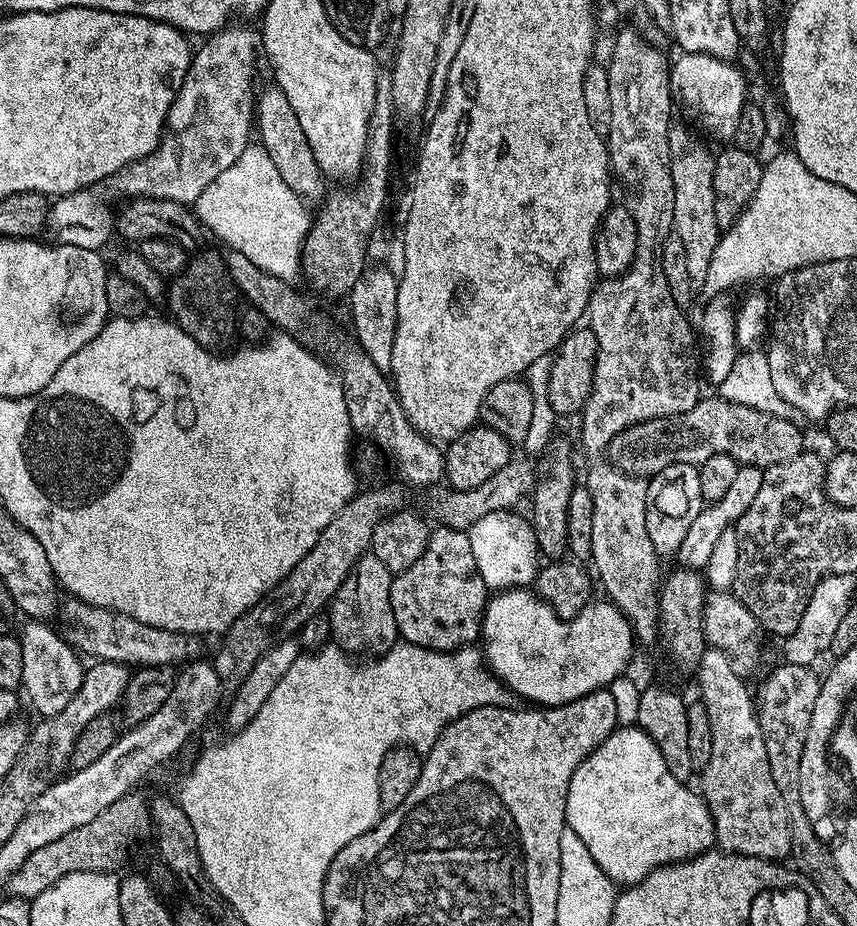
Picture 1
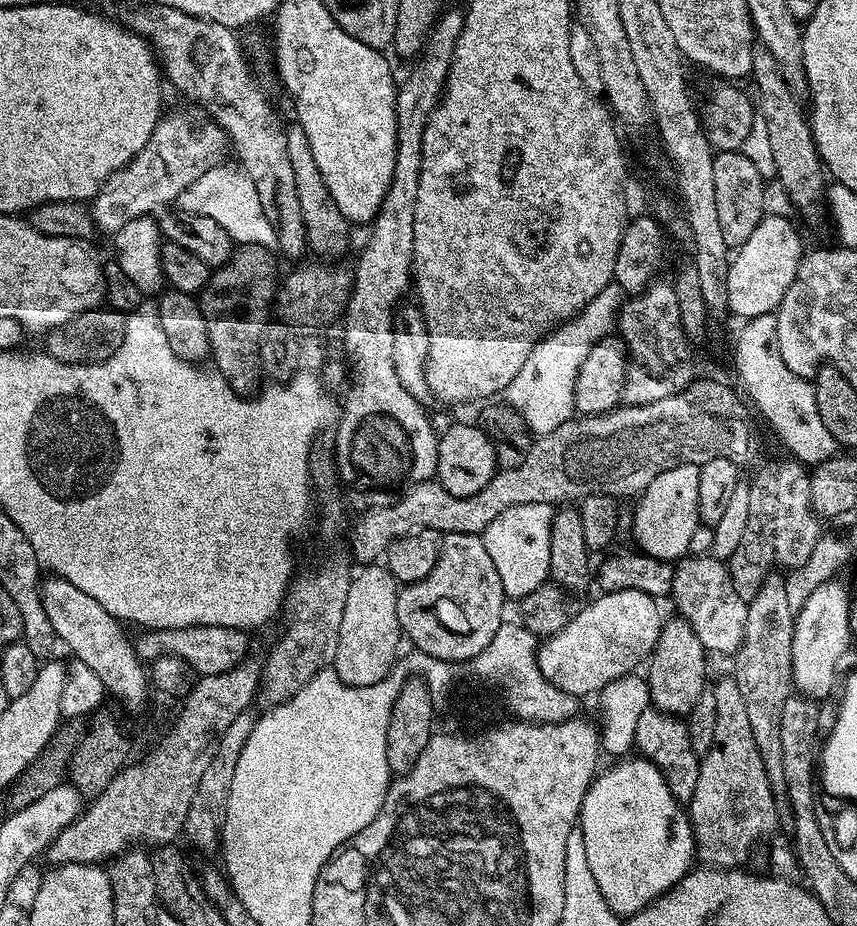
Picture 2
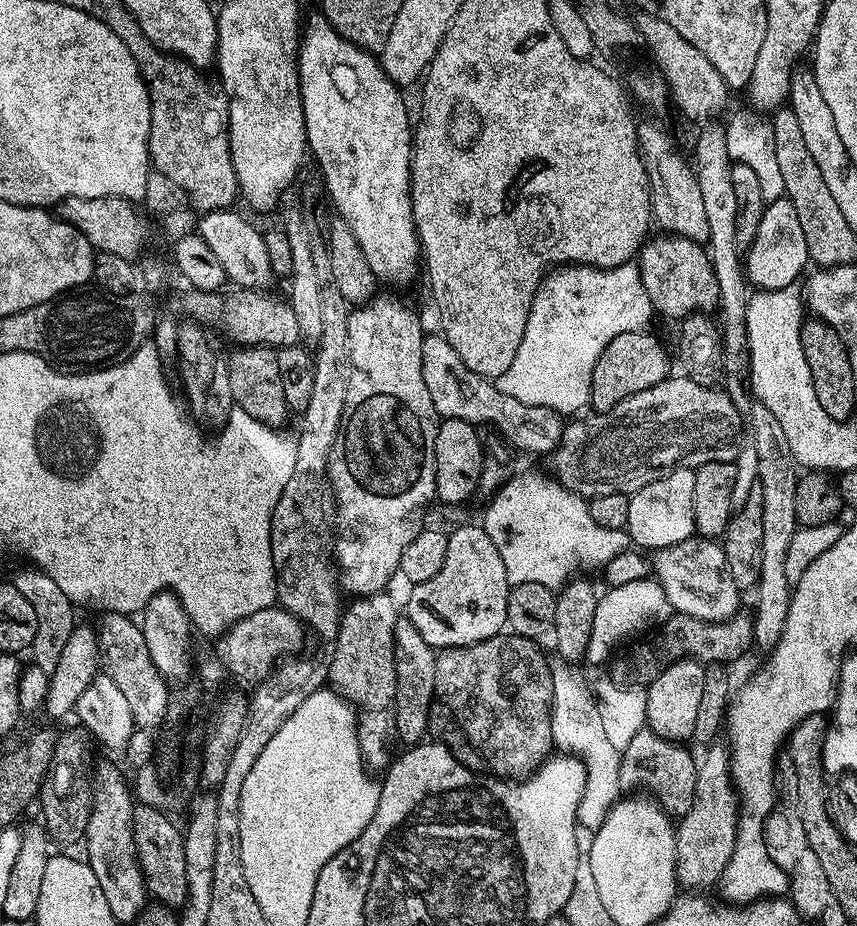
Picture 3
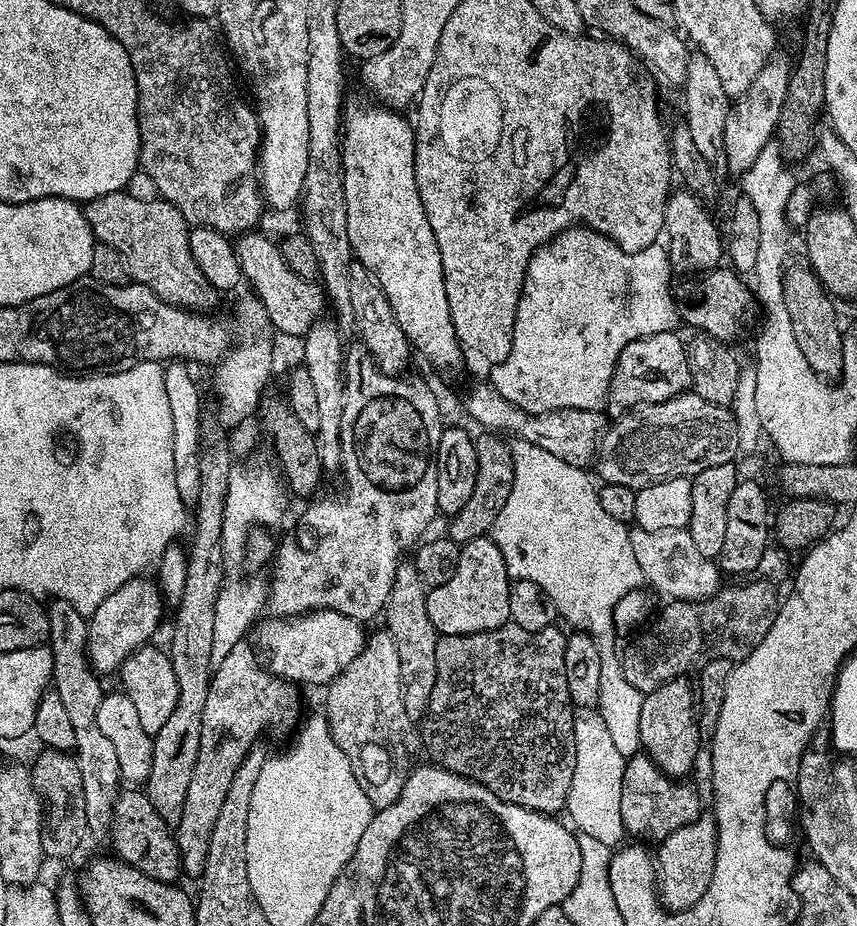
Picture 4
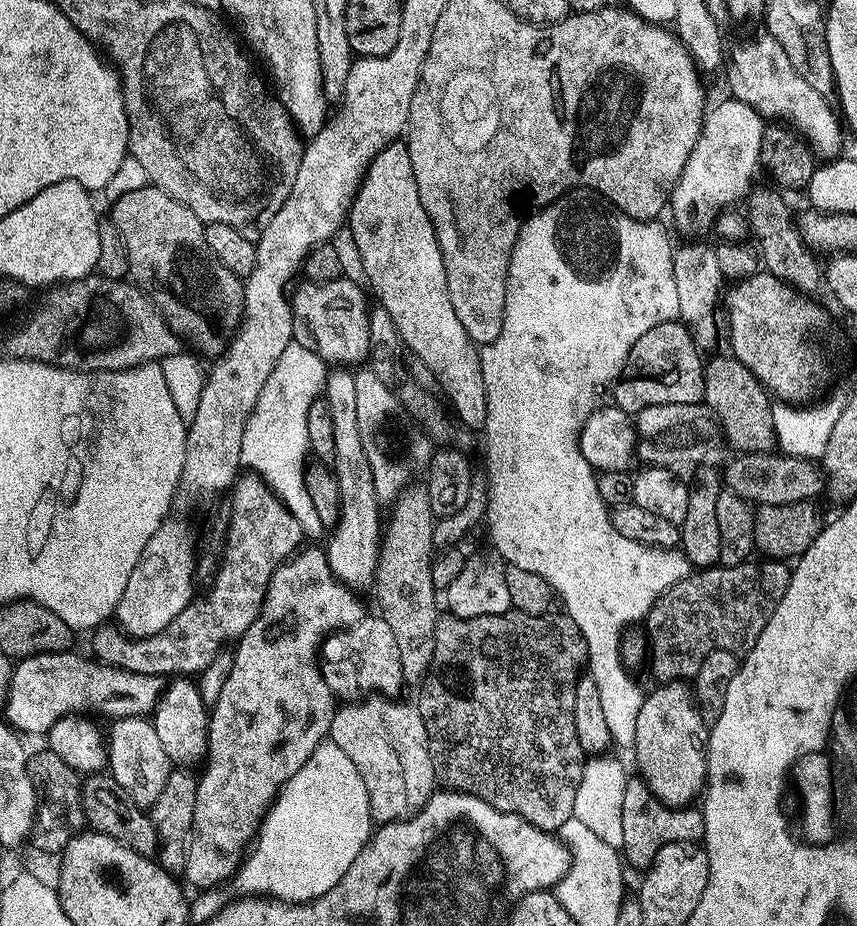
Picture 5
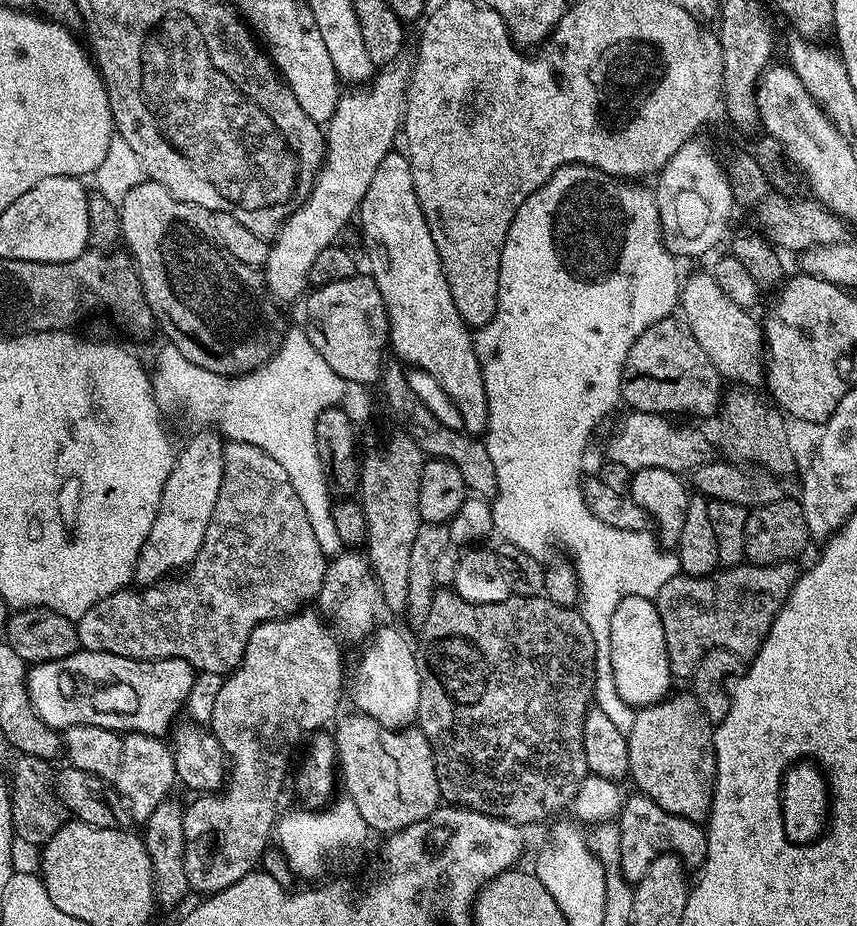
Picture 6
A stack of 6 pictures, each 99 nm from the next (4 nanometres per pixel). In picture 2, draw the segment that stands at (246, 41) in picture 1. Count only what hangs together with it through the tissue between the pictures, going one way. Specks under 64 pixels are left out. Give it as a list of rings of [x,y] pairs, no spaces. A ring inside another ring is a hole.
[[[192,112],[161,115],[150,138],[140,145],[132,161],[117,170],[92,197],[90,211],[97,233],[115,234],[139,216],[159,213],[168,206],[163,204],[168,204],[171,200],[177,201],[182,190],[198,182],[198,178],[202,178],[206,170],[221,167],[225,163],[224,155],[229,155],[230,152],[227,132],[215,120],[207,115],[200,115],[195,116]]]

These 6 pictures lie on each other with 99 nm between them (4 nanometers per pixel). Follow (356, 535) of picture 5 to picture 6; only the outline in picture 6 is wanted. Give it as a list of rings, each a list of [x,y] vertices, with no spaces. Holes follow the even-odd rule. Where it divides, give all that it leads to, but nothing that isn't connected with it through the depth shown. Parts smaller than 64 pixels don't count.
[[[344,550],[328,560],[328,569],[320,587],[318,608],[341,641],[360,639],[363,641],[371,637],[378,624],[376,607],[379,609],[381,604],[376,575],[372,573],[372,566],[363,551]]]

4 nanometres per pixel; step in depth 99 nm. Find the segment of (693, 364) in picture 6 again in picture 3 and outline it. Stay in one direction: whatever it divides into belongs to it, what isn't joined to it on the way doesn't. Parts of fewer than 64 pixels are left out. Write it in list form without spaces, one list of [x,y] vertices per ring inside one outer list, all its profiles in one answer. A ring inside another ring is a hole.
[[[627,332],[618,334],[610,346],[602,352],[602,358],[594,366],[592,375],[592,399],[590,408],[593,413],[614,410],[618,402],[646,390],[650,386],[658,386],[658,382],[668,379],[668,356],[664,348],[644,332]]]

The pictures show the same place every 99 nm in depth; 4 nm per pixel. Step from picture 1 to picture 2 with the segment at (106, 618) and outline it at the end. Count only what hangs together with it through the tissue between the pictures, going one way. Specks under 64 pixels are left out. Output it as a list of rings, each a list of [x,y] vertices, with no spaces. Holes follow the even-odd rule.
[[[190,626],[189,628],[154,628],[144,630],[139,633],[140,637],[135,637],[136,653],[141,660],[153,662],[164,657],[177,657],[185,661],[193,673],[200,676],[210,674],[222,674],[231,668],[237,668],[244,663],[248,652],[248,632],[242,628],[227,628],[226,626]]]

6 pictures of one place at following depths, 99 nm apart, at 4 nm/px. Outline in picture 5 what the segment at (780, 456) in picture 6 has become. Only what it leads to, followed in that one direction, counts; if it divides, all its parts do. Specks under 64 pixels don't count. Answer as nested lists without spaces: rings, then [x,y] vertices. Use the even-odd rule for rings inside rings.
[[[725,354],[713,360],[704,360],[703,403],[716,413],[723,439],[728,439],[737,448],[737,453],[770,452],[777,447],[770,394],[759,378],[746,366],[742,366],[742,362],[735,356]]]

